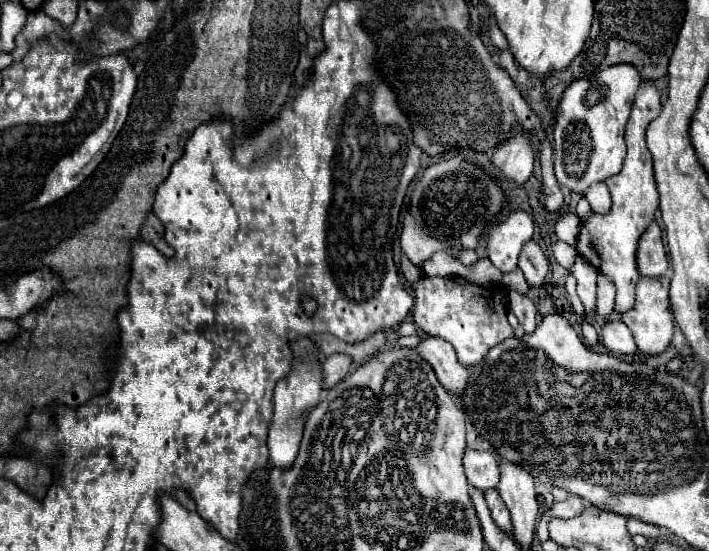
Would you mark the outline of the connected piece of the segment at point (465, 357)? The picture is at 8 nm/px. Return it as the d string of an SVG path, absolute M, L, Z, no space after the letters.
M422 277L410 287L414 291L412 319L416 327L448 341L464 367L476 365L488 349L514 335L506 319L506 289L502 285L476 285L460 277Z

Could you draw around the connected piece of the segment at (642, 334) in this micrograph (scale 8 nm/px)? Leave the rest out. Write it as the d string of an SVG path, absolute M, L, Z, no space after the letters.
M640 277L640 281L636 283L636 303L634 303L634 307L620 315L620 319L632 331L634 341L636 341L636 345L642 353L658 355L672 341L674 317L672 317L672 311L670 311L668 289L670 289L670 281L666 277Z

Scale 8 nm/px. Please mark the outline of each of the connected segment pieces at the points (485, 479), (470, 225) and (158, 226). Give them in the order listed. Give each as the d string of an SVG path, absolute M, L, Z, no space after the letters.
M466 449L464 457L464 469L468 483L480 491L486 489L496 489L500 481L500 469L498 469L498 459L488 453L488 451L474 451Z
M452 157L452 159L444 159L440 163L434 163L422 173L418 185L412 191L410 207L402 221L402 235L400 235L402 251L414 265L420 267L436 251L450 251L450 253L458 255L460 249L476 249L482 233L486 233L486 229L490 225L490 217L496 217L502 207L504 207L504 193L498 187L496 179L484 175L476 165L464 161L462 157Z
M148 215L146 225L142 227L142 237L150 237L154 239L154 247L160 249L166 257L174 257L174 249L164 241L164 225L156 219L156 215Z

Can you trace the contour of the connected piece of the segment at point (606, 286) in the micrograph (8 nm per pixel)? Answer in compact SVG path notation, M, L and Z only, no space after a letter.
M598 273L598 289L596 289L596 311L600 317L610 319L612 311L614 311L614 297L616 297L616 289L614 283L610 281L610 277L606 277L604 273Z

